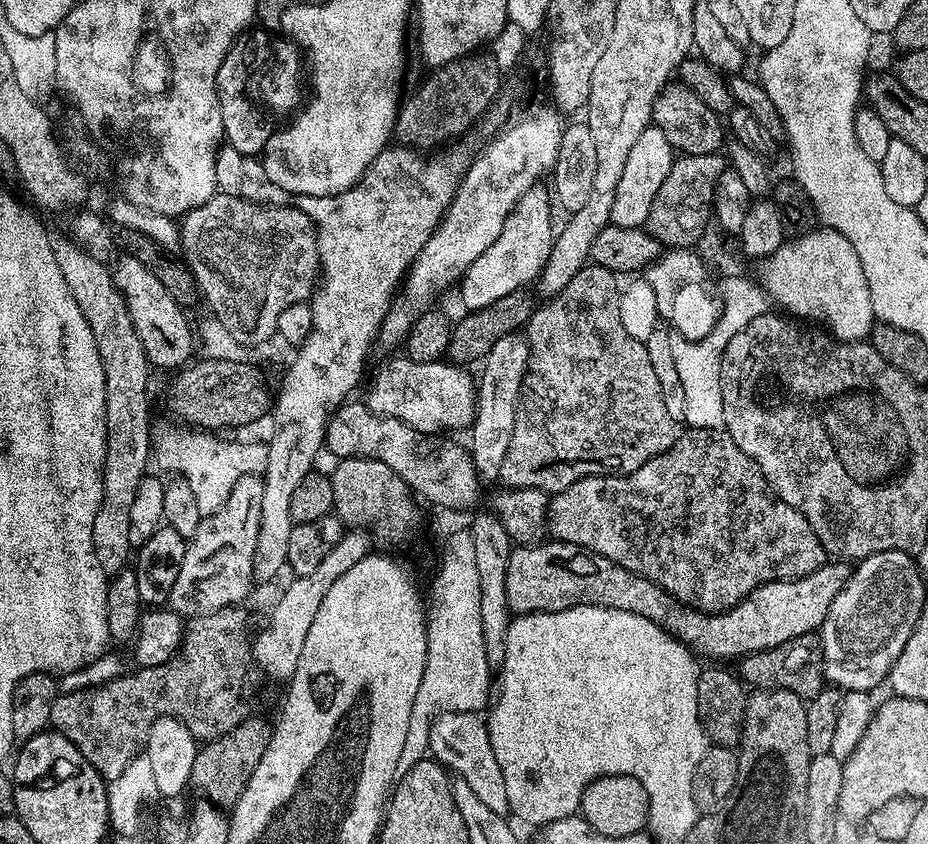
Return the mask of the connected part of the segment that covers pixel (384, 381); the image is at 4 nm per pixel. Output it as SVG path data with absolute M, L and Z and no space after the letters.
M407 358L392 360L384 364L376 372L372 385L368 388L368 401L366 407L369 412L378 416L389 416L395 420L401 420L403 424L417 430L424 428L464 428L472 423L472 416L476 413L476 385L467 367L451 362L414 362Z

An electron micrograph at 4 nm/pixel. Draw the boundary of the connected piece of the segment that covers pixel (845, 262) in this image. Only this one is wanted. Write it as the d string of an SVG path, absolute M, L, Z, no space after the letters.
M816 226L793 235L762 266L764 273L758 277L759 283L785 313L823 326L838 340L863 341L871 333L874 317L866 276L854 248L841 232Z

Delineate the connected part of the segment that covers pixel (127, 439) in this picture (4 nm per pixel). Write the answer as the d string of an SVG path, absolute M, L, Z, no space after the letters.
M72 238L56 240L53 243L54 258L62 270L62 278L66 278L66 286L74 294L90 330L94 334L94 342L98 346L98 358L102 362L104 381L106 382L106 458L104 459L104 489L98 514L94 518L92 541L98 562L106 574L121 572L129 567L130 557L134 549L128 541L130 538L130 506L134 503L134 494L138 494L138 482L149 471L150 445L154 436L148 433L148 372L150 365L146 358L146 350L142 350L142 342L134 330L134 322L128 313L124 295L118 291L114 283L113 273L100 261L99 255L85 251Z

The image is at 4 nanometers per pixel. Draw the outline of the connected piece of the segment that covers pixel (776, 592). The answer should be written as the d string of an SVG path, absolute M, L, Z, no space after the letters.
M549 539L548 544L544 543L513 547L510 562L506 566L506 602L509 612L522 616L528 612L562 611L579 604L630 611L631 614L638 614L657 624L697 657L709 656L712 659L709 661L712 662L728 662L724 660L732 659L735 661L737 658L751 656L753 652L770 650L779 644L789 644L799 636L815 633L826 618L826 610L830 610L830 602L834 602L838 590L842 590L850 575L847 563L826 562L818 570L797 580L766 582L725 612L699 612L689 604L676 600L669 592L662 590L662 586L626 570L626 566L618 566L618 562L610 562L610 558L602 558L602 554L594 554L582 546L574 546L561 540Z

